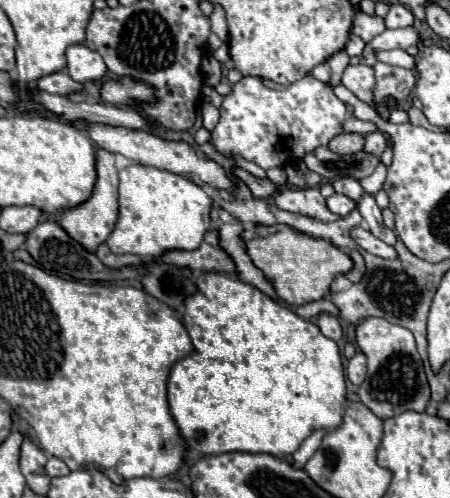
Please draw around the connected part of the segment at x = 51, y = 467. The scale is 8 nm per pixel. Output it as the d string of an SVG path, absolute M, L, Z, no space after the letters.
M50 456L48 462L46 462L46 472L48 472L50 478L56 478L56 476L66 476L70 470L68 470L68 466L60 458Z

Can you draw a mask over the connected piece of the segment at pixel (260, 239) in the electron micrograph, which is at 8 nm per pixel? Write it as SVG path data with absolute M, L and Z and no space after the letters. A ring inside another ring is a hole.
M288 224L254 226L242 234L252 262L274 282L276 294L290 306L302 306L322 300L330 294L330 284L336 276L348 274L354 268L352 258L334 246L330 240L314 238L290 228Z

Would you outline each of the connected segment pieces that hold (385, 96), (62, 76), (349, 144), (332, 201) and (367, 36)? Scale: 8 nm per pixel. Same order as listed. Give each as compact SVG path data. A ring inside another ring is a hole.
M382 62L374 64L376 72L376 86L374 86L374 110L378 112L380 118L388 120L390 116L390 100L398 106L408 100L416 78L412 70L398 68L398 66L388 66Z
M52 72L52 74L48 74L48 76L42 76L42 78L36 82L36 86L38 86L40 90L44 90L44 92L62 94L62 96L66 96L66 94L70 94L70 92L74 92L74 90L82 90L82 84L74 82L74 80L68 76L68 72Z
M338 134L334 136L334 140L330 140L328 148L336 154L354 154L354 152L360 152L364 148L364 136L360 134Z
M332 194L328 200L326 200L328 208L338 214L338 216L346 216L348 212L352 212L356 208L356 202L350 200L348 196L342 196L342 194Z
M358 12L354 16L354 24L352 24L352 34L354 36L360 36L366 44L376 36L376 34L382 34L386 30L384 26L384 20L380 16L368 16L364 12Z

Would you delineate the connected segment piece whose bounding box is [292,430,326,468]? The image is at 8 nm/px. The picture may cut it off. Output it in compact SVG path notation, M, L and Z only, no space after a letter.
M314 430L314 432L300 444L300 448L292 454L292 456L294 456L294 466L296 466L296 468L302 468L302 466L306 464L306 460L318 450L318 446L320 446L324 434L326 434L324 430Z

